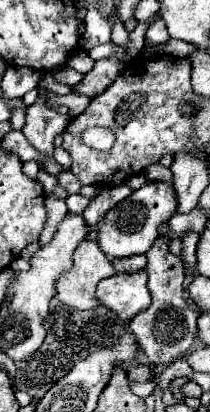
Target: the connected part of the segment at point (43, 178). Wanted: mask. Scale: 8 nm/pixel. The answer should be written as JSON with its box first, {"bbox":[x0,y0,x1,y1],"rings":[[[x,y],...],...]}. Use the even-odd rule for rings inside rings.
{"bbox":[37,163,58,194],"rings":[[[39,163],[40,169],[37,175],[37,181],[42,185],[44,193],[50,194],[58,185],[57,178],[47,173]]]}

